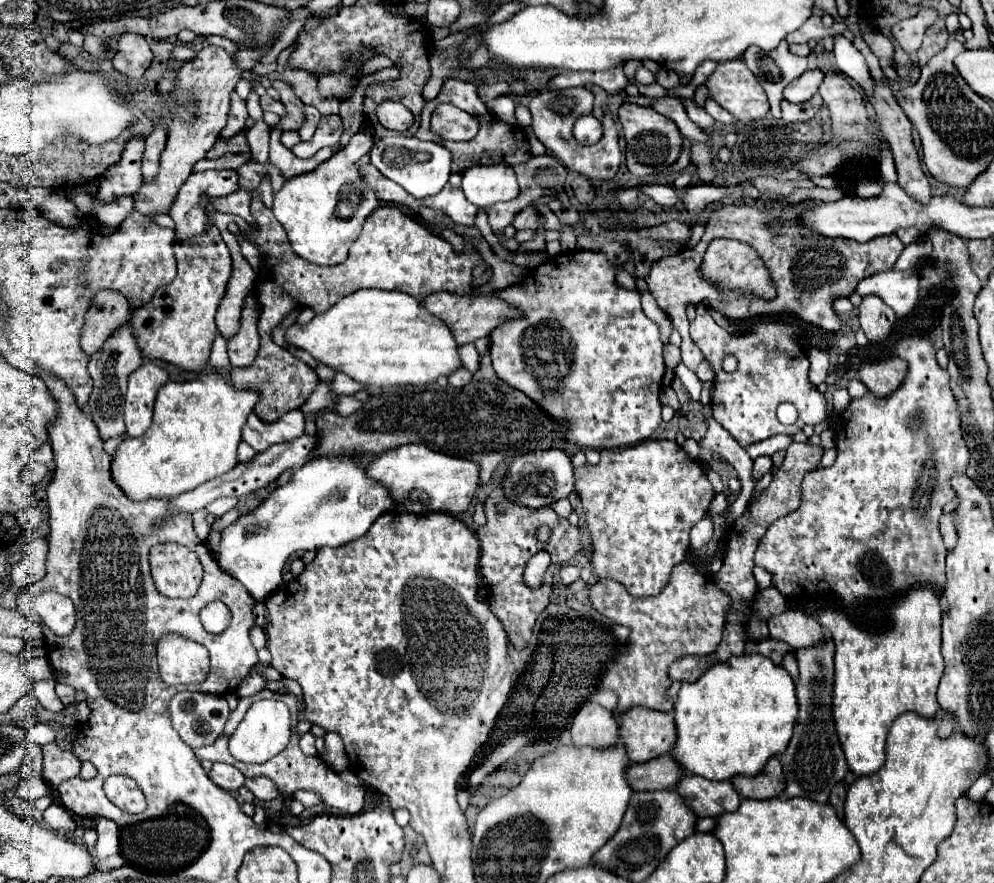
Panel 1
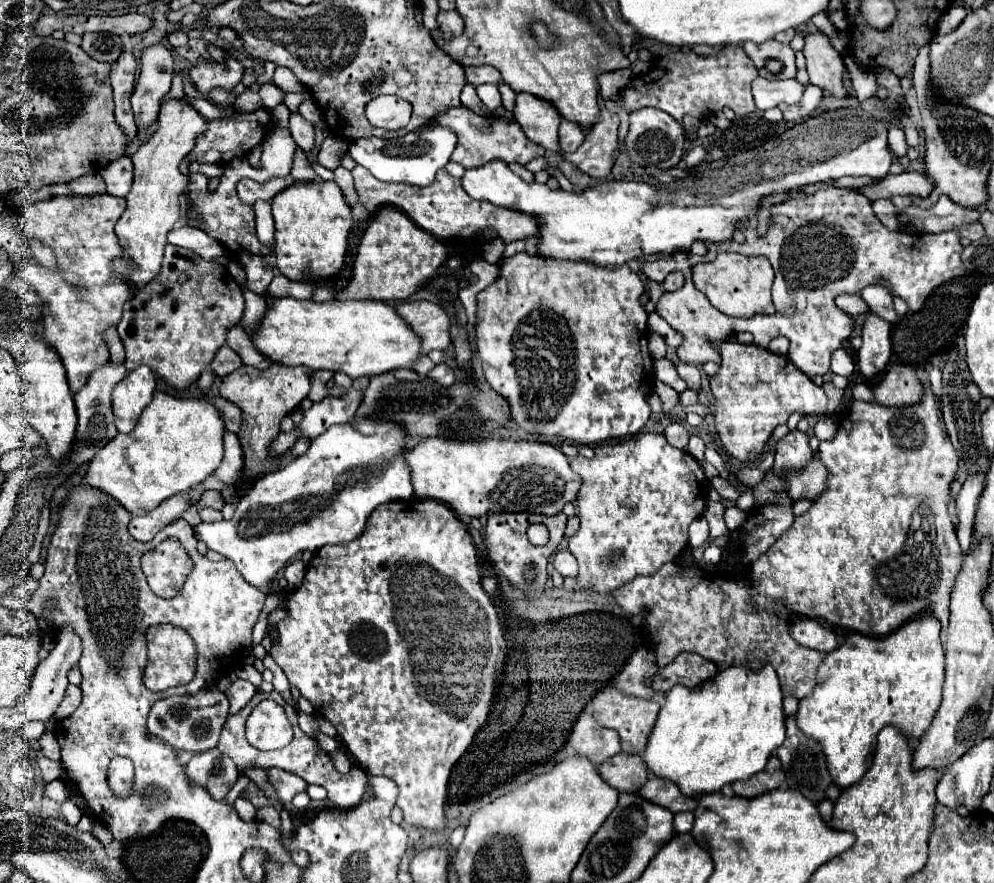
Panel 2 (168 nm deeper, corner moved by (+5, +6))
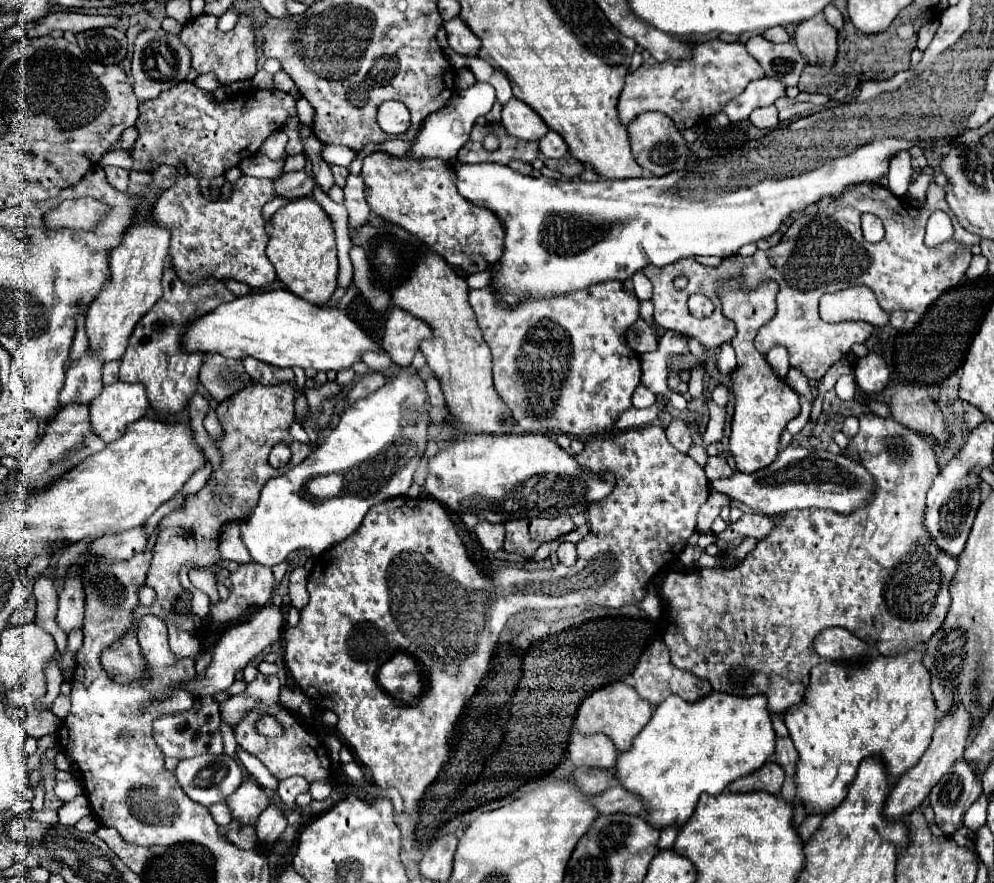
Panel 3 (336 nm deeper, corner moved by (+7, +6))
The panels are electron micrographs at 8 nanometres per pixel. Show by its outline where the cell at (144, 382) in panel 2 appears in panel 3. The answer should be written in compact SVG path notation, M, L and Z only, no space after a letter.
M114 382L90 402L92 430L104 442L118 440L126 426L140 420L148 410L148 398L142 384Z

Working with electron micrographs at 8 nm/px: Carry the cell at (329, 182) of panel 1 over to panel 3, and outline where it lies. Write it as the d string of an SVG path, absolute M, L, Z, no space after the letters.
M312 198L290 200L280 208L272 222L270 242L266 246L266 256L276 268L278 280L296 296L308 300L316 306L326 306L334 294L338 282L338 258L336 258L336 240L334 226L326 212Z

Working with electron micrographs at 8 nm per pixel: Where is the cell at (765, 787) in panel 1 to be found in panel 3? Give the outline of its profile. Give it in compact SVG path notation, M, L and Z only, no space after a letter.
M766 762L760 770L734 780L728 790L730 792L768 792L768 794L778 794L784 782L784 770L776 762Z

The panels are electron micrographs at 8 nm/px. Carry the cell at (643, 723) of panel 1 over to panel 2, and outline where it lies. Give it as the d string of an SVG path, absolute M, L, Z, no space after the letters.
M608 686L600 694L596 694L596 698L592 700L590 706L592 706L594 718L602 726L612 728L612 730L616 730L620 734L622 752L626 752L626 754L642 754L646 750L648 738L652 734L652 728L656 724L658 710L660 710L660 704L656 700L642 700L642 698L626 696L626 694L618 692L614 686Z

